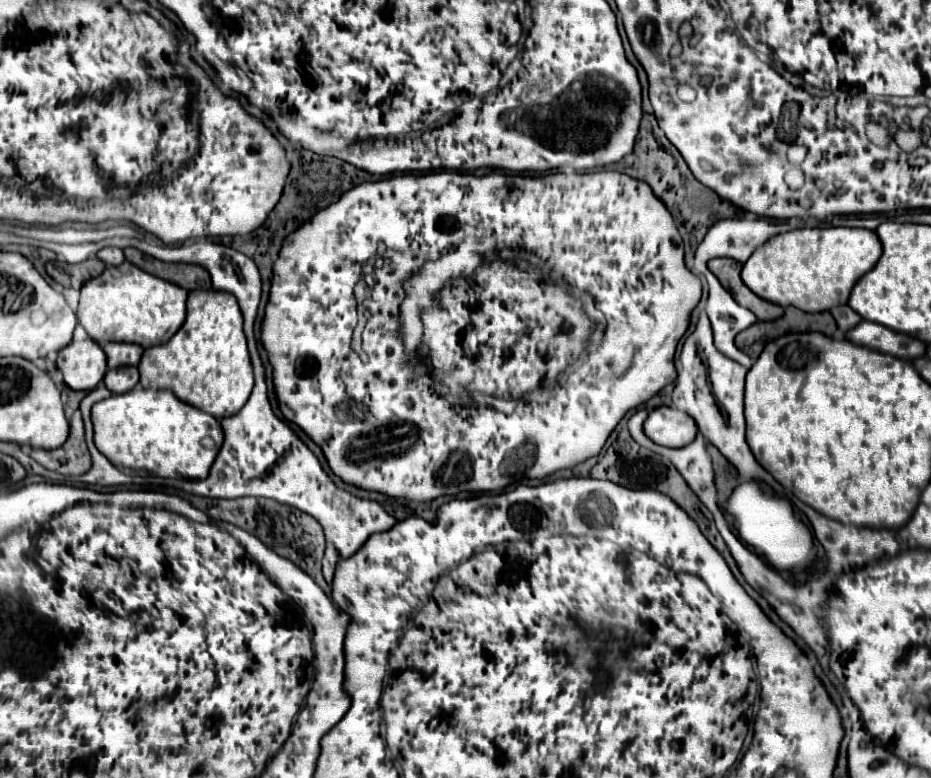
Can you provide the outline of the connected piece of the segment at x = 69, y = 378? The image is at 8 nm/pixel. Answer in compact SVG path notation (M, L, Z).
M91 338L67 344L57 356L57 368L71 390L93 390L107 372L105 352Z

